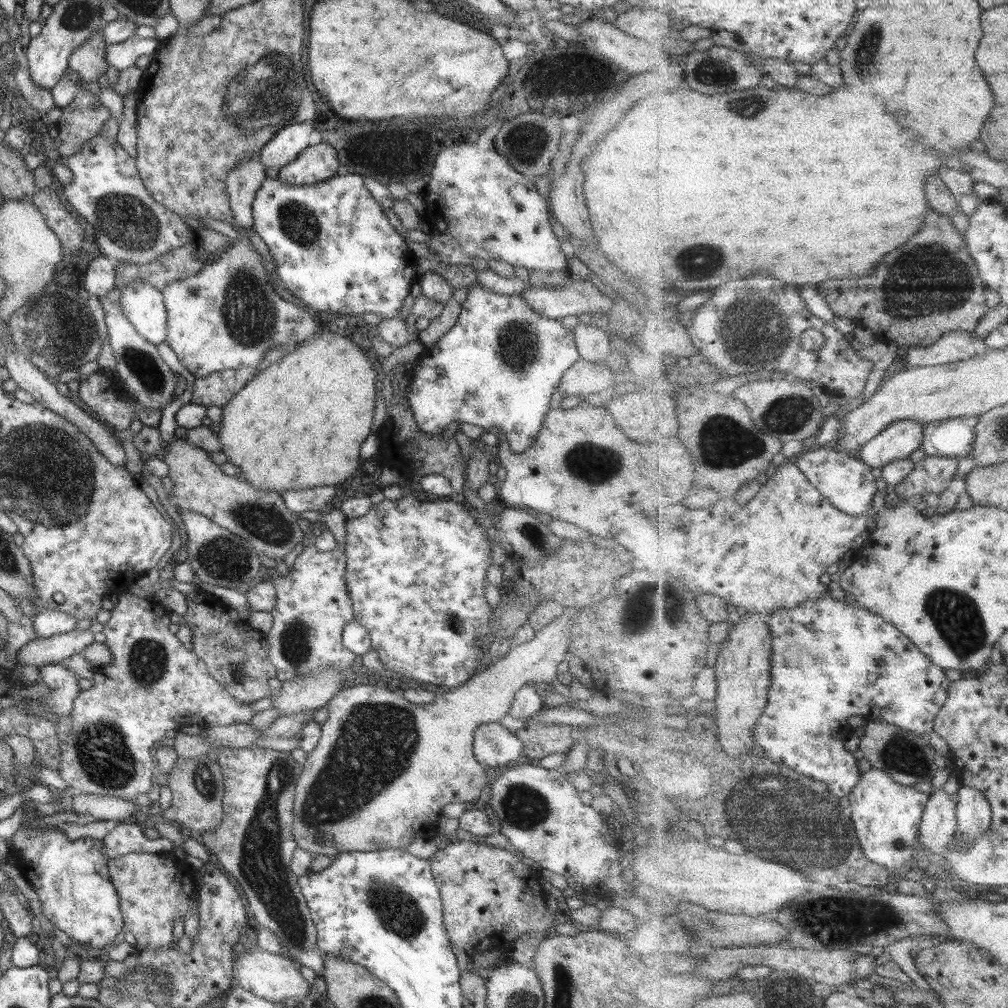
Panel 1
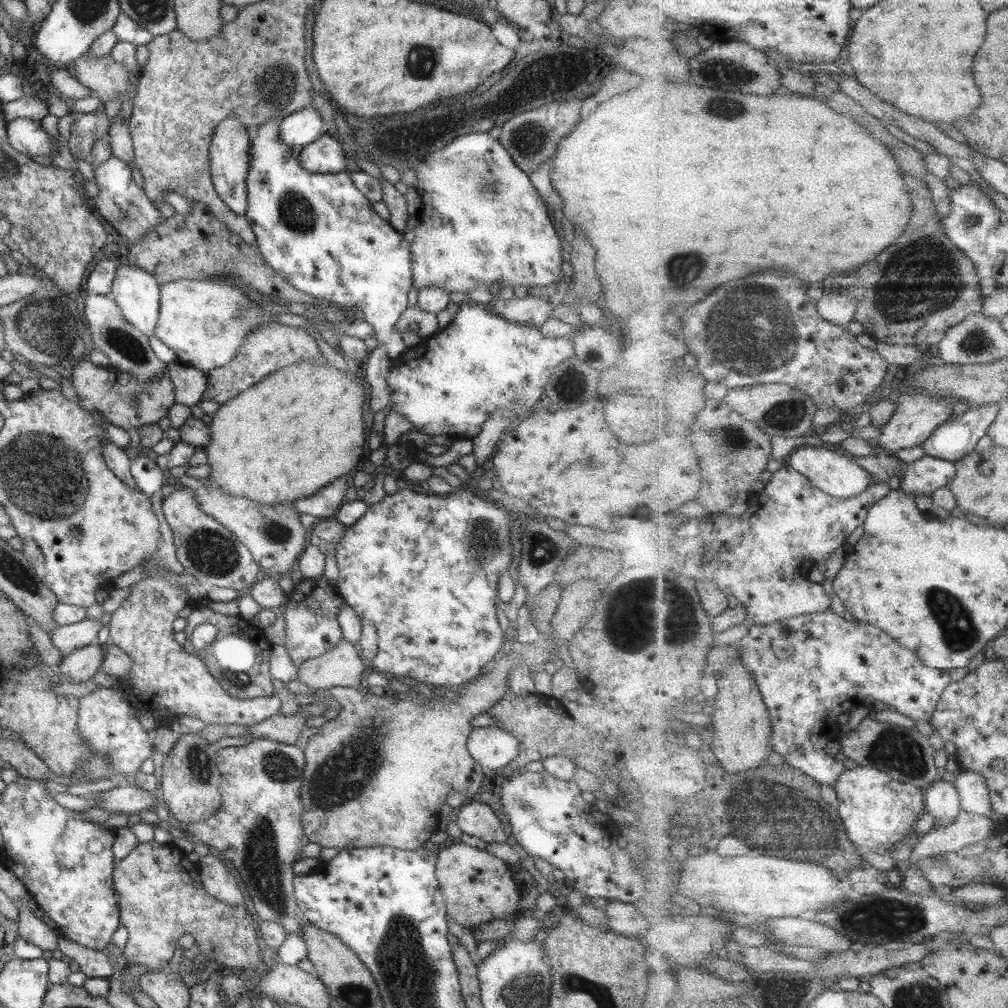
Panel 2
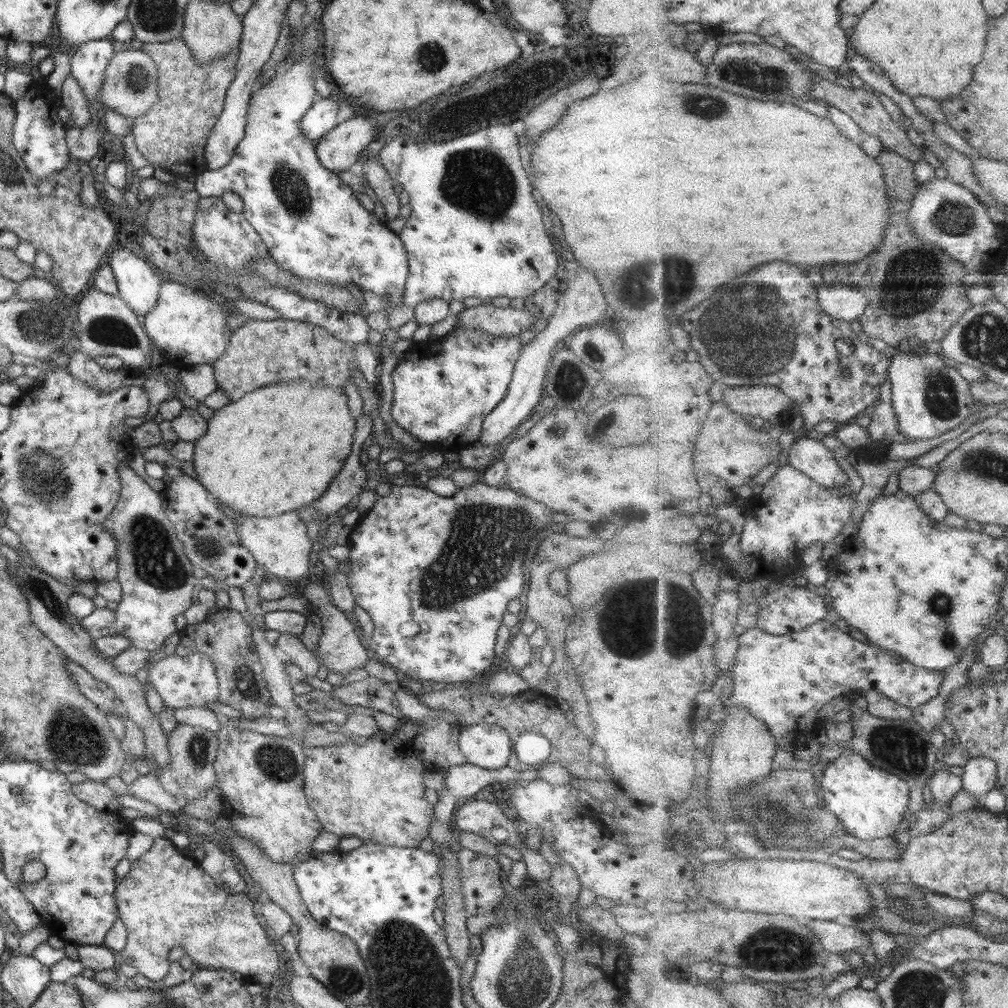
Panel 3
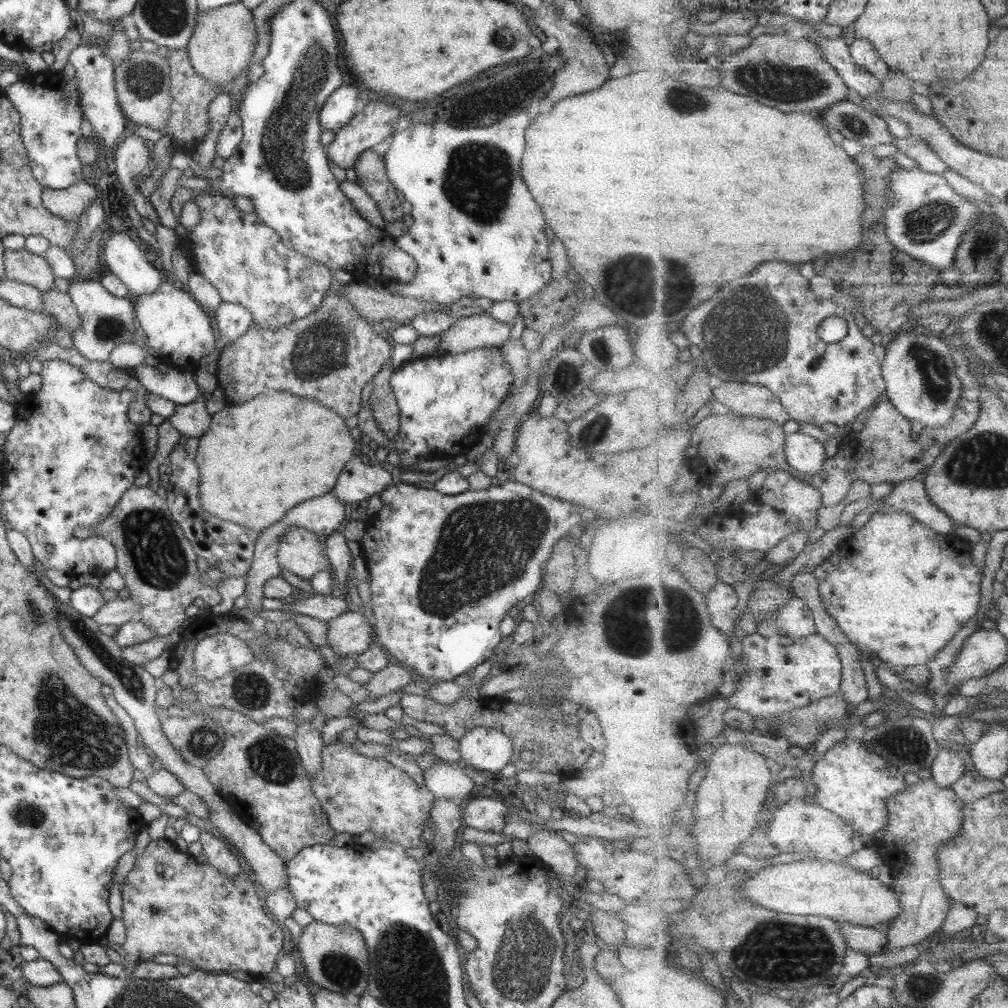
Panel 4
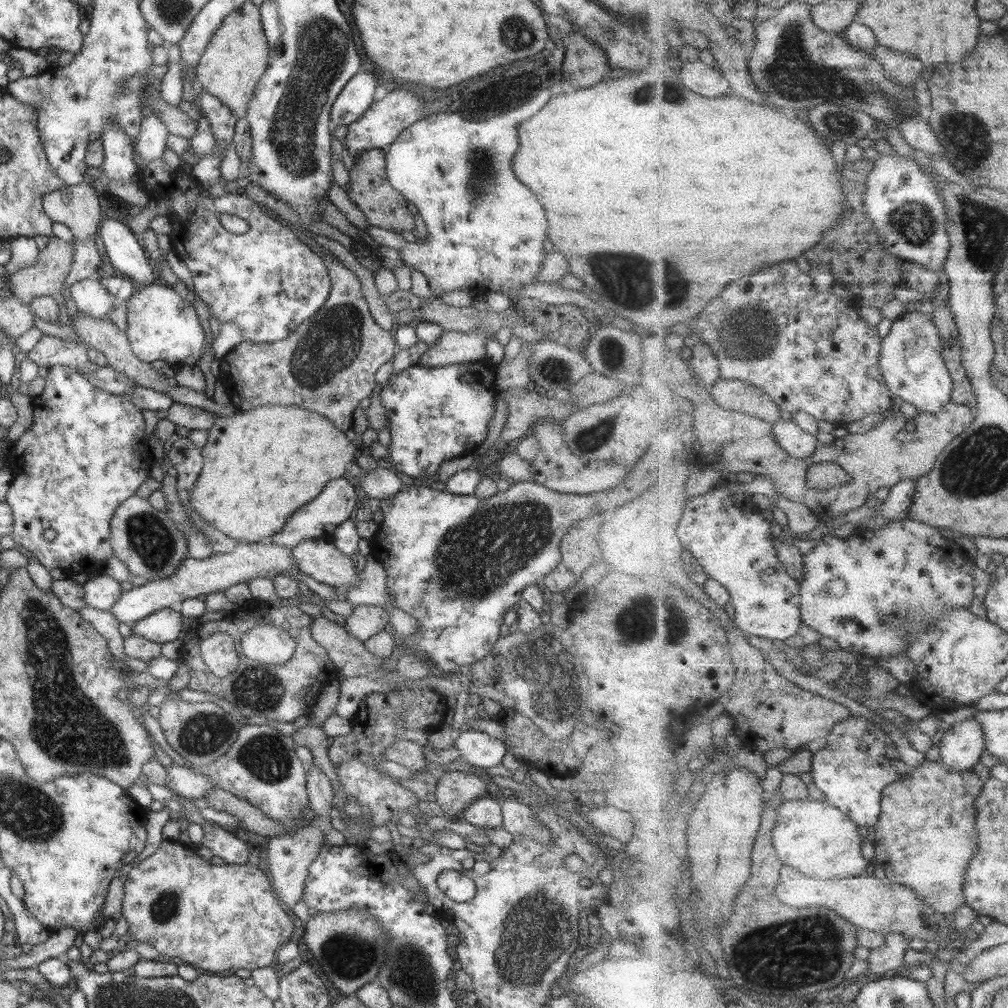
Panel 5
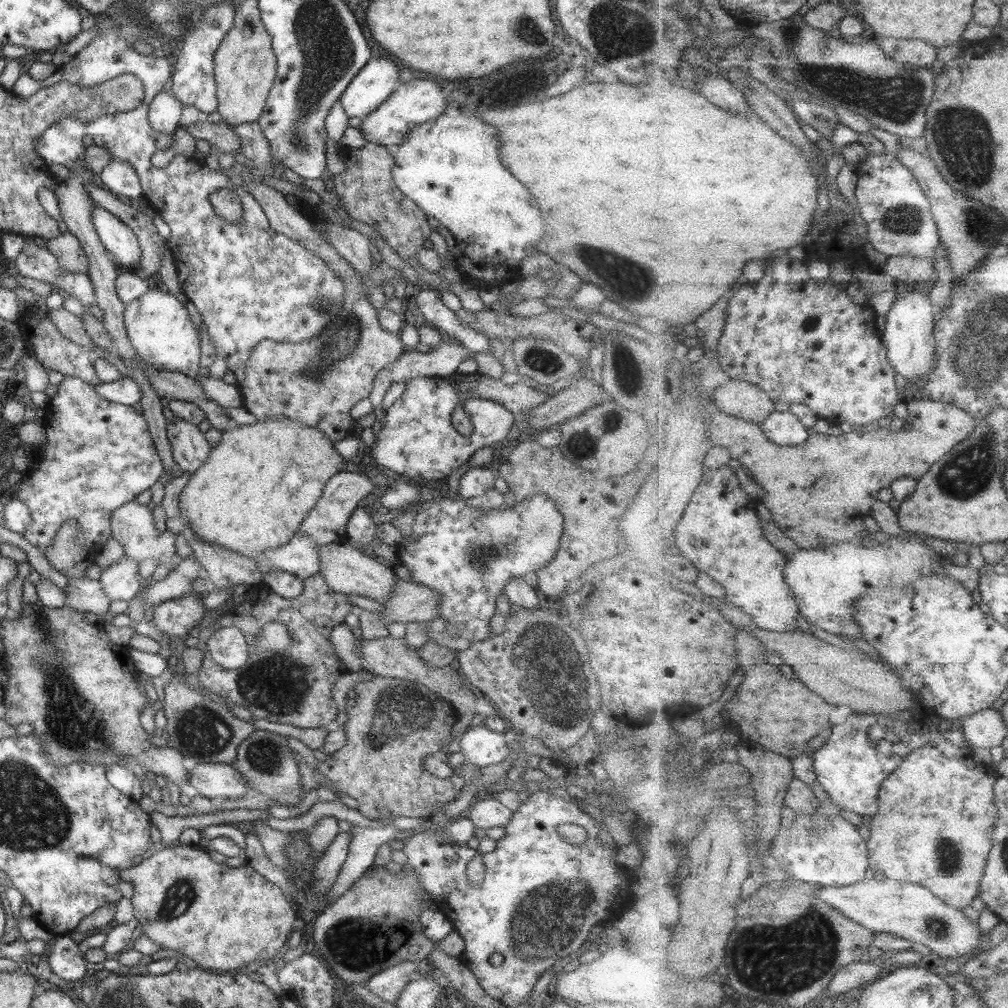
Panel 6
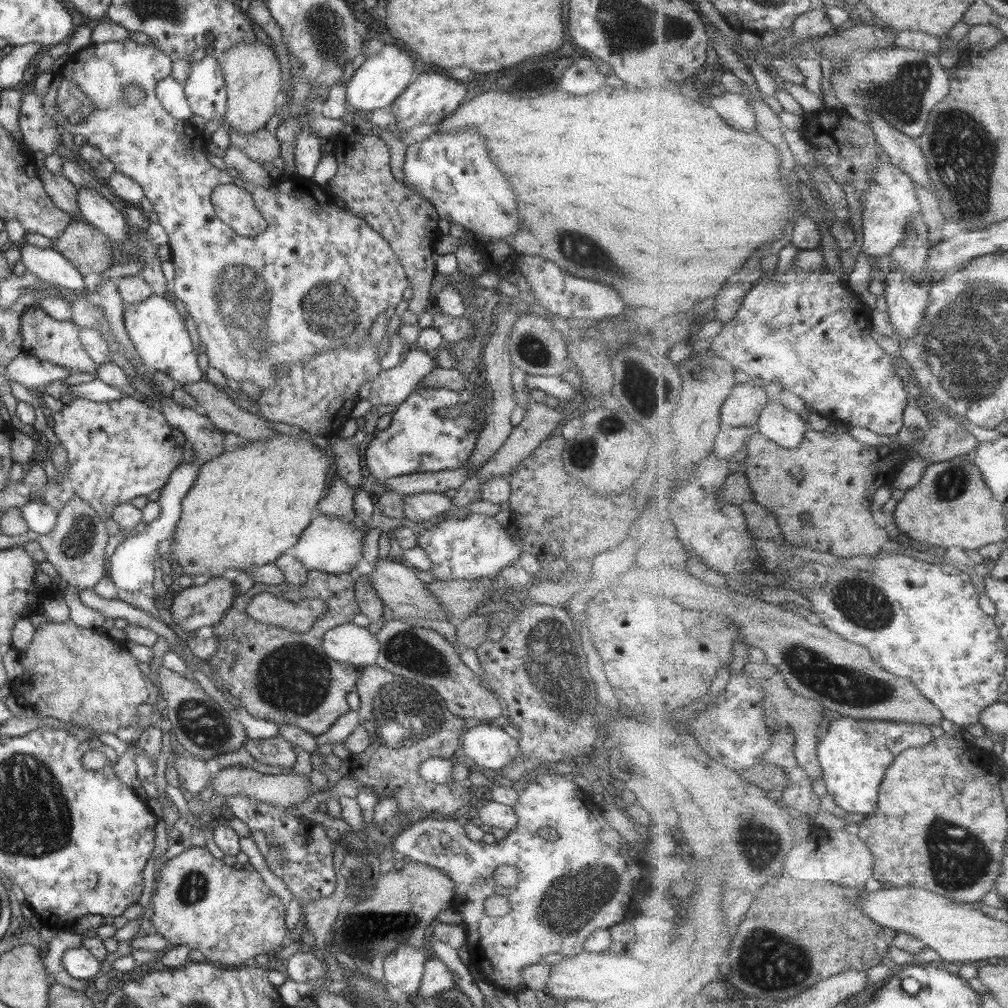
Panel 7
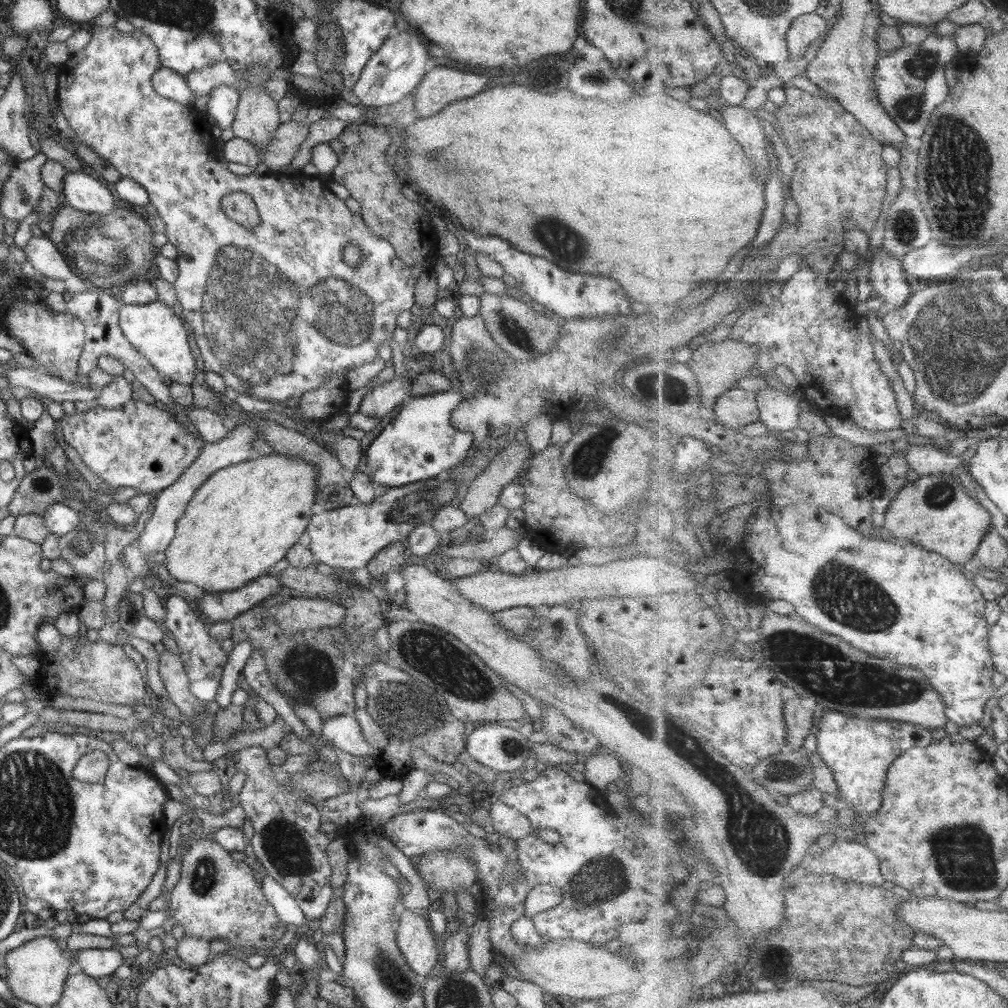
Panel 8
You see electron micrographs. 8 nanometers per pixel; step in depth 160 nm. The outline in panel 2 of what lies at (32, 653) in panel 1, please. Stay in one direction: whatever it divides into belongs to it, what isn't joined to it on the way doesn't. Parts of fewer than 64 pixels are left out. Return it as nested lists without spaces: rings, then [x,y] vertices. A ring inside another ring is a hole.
[[[84,619],[75,624],[57,626],[48,633],[53,648],[57,648],[63,657],[77,648],[96,642],[101,627],[100,620]]]

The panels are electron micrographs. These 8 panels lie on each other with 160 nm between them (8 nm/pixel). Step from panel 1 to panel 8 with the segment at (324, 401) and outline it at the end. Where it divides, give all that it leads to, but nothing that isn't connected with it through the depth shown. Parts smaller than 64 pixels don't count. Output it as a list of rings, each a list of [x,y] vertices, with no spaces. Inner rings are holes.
[[[272,453],[267,456],[263,455],[261,458],[249,459],[239,464],[233,464],[220,468],[215,472],[211,473],[209,478],[202,483],[201,486],[195,491],[193,498],[187,503],[183,514],[175,521],[174,535],[170,540],[170,543],[165,547],[164,553],[164,564],[169,574],[170,582],[191,582],[197,588],[201,588],[205,595],[217,594],[223,592],[229,592],[237,590],[248,582],[255,580],[257,577],[262,575],[267,568],[271,568],[279,560],[283,560],[287,551],[297,542],[303,539],[306,526],[312,517],[311,505],[314,503],[314,466],[301,460],[300,458],[287,458],[277,453]]]

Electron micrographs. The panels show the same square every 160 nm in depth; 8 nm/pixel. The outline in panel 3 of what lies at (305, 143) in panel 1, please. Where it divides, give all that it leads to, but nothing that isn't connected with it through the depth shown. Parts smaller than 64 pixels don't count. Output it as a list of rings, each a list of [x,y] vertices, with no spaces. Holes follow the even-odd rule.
[[[317,98],[299,121],[301,136],[313,141],[333,129],[339,121],[339,104],[331,98]]]

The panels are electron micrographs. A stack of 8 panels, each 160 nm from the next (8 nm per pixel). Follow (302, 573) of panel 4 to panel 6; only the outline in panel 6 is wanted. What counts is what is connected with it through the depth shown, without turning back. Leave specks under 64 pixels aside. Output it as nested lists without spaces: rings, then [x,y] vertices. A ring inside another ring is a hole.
[[[347,542],[329,543],[320,545],[320,572],[327,583],[327,587],[333,592],[343,595],[367,597],[376,603],[389,599],[393,593],[393,584],[398,577],[389,563],[375,558],[367,551],[357,550],[354,544]]]

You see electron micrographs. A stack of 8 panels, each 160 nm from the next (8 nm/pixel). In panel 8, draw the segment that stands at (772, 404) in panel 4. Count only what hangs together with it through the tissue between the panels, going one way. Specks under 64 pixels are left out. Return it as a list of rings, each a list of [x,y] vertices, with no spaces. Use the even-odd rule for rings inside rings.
[[[733,388],[724,392],[713,407],[714,417],[720,424],[732,429],[740,429],[760,420],[757,405],[757,391]]]

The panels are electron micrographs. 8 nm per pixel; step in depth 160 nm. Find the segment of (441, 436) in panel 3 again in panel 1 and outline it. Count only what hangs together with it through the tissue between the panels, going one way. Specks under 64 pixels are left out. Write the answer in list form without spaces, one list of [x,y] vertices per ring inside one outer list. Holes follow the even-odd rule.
[[[474,283],[467,289],[465,301],[460,304],[460,312],[456,323],[442,337],[439,337],[434,346],[431,346],[431,349],[424,349],[417,363],[406,371],[408,385],[406,386],[405,399],[409,402],[409,408],[416,422],[416,427],[423,433],[441,433],[449,422],[466,422],[467,424],[473,424],[473,426],[479,426],[484,431],[487,431],[487,428],[491,428],[491,426],[497,426],[497,428],[503,430],[511,452],[519,454],[535,441],[541,420],[548,410],[551,395],[556,391],[556,386],[559,384],[559,377],[579,358],[572,331],[565,329],[557,319],[553,320],[539,316],[537,312],[522,301],[519,295],[503,296],[502,294],[495,294]]]

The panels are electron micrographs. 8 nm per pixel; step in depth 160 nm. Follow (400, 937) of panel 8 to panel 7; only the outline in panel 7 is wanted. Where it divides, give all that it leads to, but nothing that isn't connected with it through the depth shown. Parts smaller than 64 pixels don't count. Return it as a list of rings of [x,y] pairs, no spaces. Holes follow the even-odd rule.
[[[397,945],[383,958],[383,983],[395,986],[406,998],[413,998],[420,985],[425,961],[430,956],[422,948]]]

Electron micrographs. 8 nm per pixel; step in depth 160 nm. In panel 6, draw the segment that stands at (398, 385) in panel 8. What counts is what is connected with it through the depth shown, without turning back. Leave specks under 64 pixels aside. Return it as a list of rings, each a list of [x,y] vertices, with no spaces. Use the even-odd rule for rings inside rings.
[[[450,339],[442,340],[438,345],[435,345],[427,353],[421,353],[415,350],[406,350],[399,355],[391,364],[384,366],[373,377],[372,387],[370,394],[368,395],[369,402],[373,408],[379,408],[379,404],[383,400],[385,391],[393,382],[407,382],[412,378],[441,376],[445,377],[451,373],[455,373],[457,365],[465,360],[465,358],[471,358],[472,354],[469,350],[466,350],[461,344]]]

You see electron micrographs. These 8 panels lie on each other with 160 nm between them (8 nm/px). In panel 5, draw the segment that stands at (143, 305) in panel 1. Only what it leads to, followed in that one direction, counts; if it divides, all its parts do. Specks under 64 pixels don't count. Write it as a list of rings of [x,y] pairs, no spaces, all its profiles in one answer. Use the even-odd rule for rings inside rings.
[[[103,218],[99,236],[116,274],[127,277],[137,288],[151,284],[154,275],[130,228],[119,220]]]

